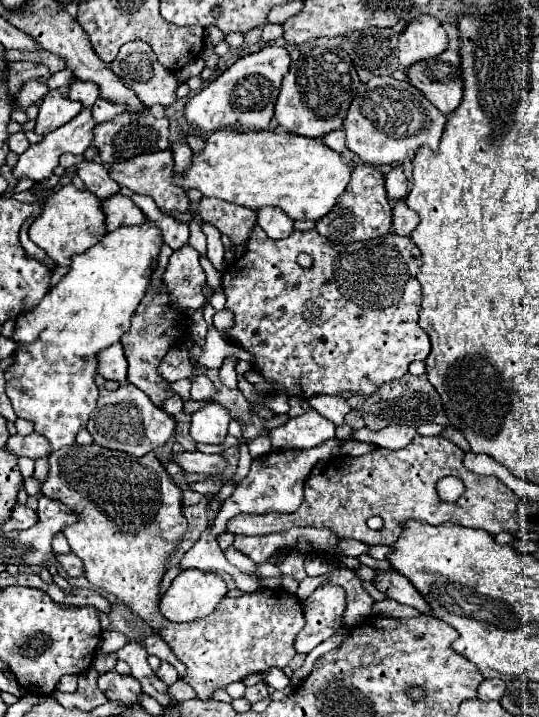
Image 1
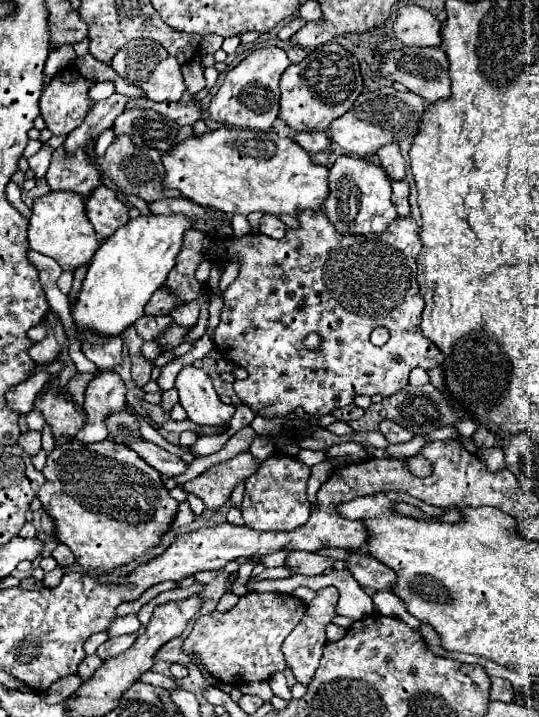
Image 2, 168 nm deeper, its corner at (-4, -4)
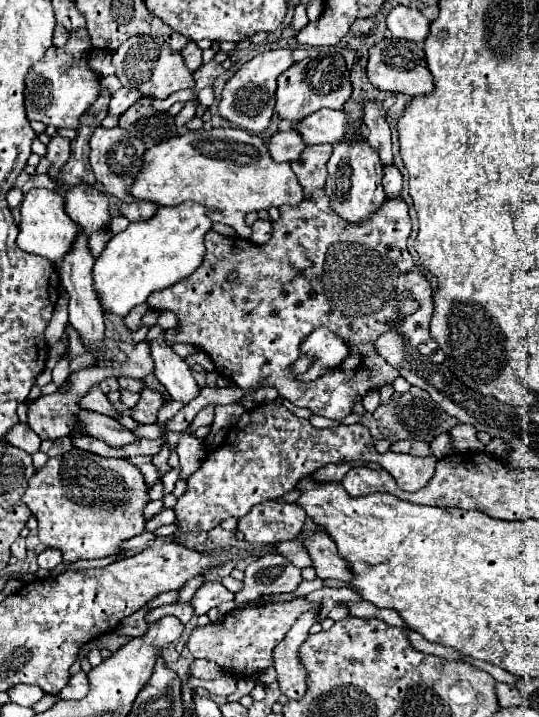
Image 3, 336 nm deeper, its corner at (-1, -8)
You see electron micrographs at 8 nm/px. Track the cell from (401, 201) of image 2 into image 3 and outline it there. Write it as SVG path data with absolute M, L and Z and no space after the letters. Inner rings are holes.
M390 166L390 168L384 168L384 192L386 192L386 198L388 200L394 200L400 196L402 192L402 174L398 172L396 166Z

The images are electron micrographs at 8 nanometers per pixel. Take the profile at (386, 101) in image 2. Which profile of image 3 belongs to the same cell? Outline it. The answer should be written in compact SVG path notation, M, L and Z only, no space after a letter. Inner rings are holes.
M318 110L314 116L306 116L302 124L294 126L302 132L306 144L336 144L346 134L362 128L362 118L350 118L344 110Z

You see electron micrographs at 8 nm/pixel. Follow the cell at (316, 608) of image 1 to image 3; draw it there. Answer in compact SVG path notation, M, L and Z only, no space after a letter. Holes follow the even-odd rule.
M318 608L304 612L296 620L294 628L290 628L286 638L274 648L274 668L278 672L280 690L282 690L282 694L286 694L292 700L300 700L308 688L306 686L308 672L302 666L302 660L298 658L298 650L304 644L304 640L308 638L308 632L316 622L320 622Z

